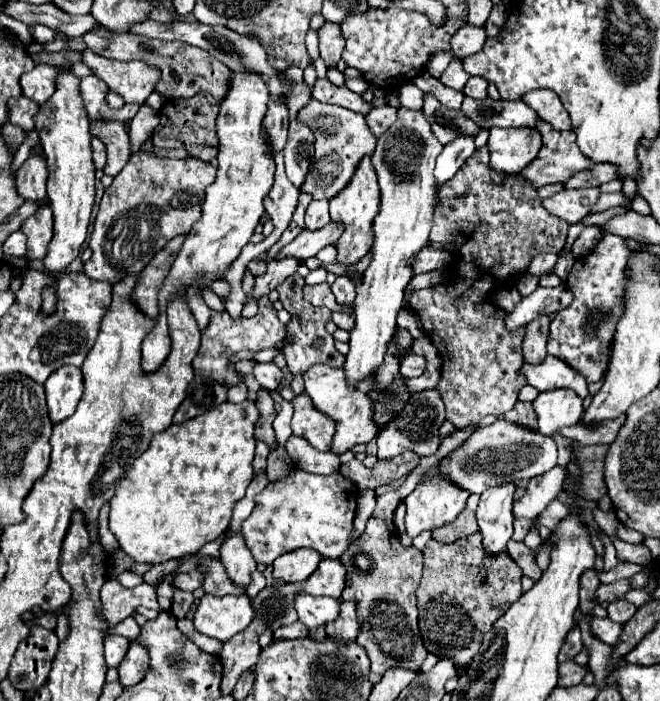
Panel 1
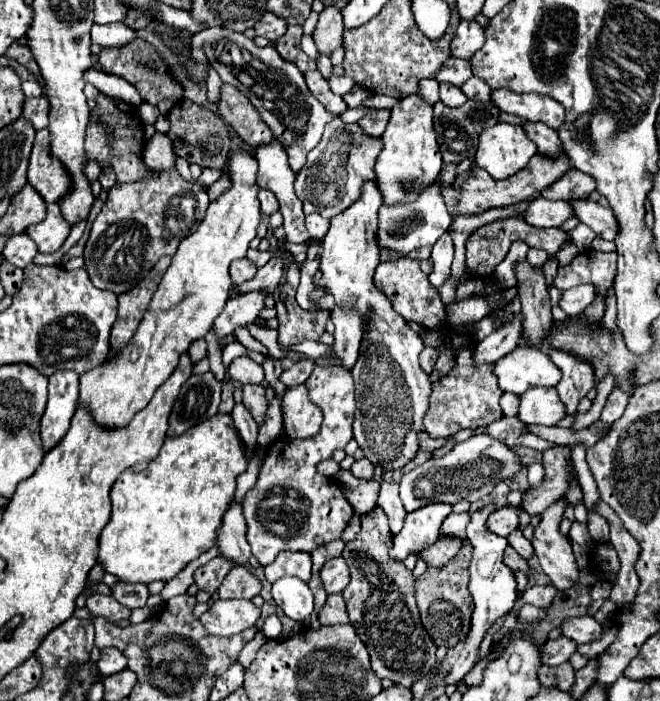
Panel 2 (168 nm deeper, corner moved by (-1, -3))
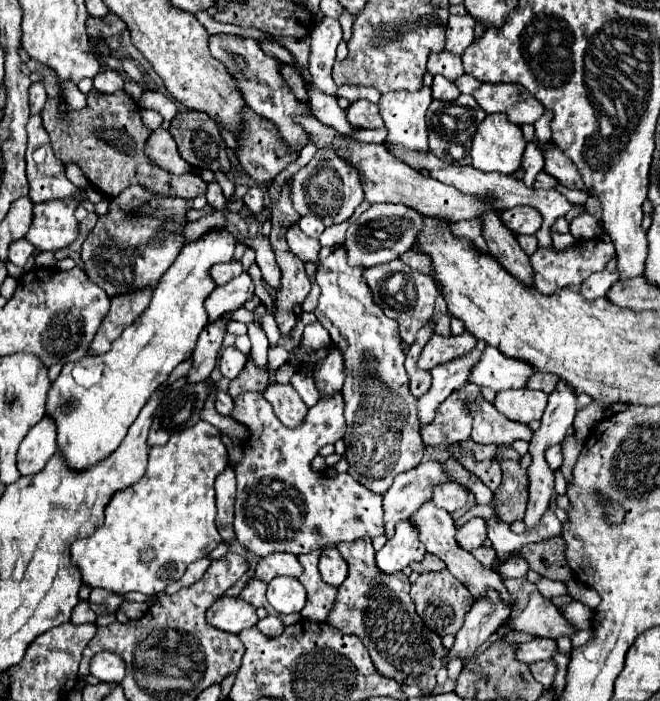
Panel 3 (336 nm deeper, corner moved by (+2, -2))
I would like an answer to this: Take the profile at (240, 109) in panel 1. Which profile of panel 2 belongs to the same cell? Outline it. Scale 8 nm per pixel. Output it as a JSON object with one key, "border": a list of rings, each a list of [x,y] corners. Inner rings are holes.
{"border":[[[250,150],[234,152],[230,160],[232,188],[208,206],[206,218],[198,230],[186,236],[172,258],[152,302],[134,334],[134,342],[142,346],[136,362],[128,360],[126,352],[110,358],[102,366],[80,376],[78,408],[90,410],[90,418],[104,428],[124,428],[130,418],[148,406],[154,392],[176,370],[180,356],[188,346],[204,338],[212,328],[214,318],[224,310],[232,280],[228,266],[232,260],[244,258],[250,240],[256,236],[260,224],[260,202],[256,186],[258,162]]]}

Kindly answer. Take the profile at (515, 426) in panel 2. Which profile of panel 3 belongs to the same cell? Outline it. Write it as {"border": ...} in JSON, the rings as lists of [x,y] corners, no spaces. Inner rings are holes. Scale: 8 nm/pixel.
{"border":[[[551,445],[545,449],[545,457],[551,469],[559,469],[563,463],[563,455],[561,455],[561,445]]]}

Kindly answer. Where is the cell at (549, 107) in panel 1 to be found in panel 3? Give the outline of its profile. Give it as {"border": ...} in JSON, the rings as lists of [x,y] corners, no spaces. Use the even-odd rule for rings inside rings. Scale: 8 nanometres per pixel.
{"border":[[[483,83],[477,93],[473,93],[473,97],[487,113],[505,113],[509,121],[515,121],[517,125],[535,123],[545,113],[545,107],[515,83]]]}

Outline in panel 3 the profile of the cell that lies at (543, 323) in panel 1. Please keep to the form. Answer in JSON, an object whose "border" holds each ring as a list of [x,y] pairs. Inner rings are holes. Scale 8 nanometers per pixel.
{"border":[[[487,213],[483,219],[483,233],[491,255],[523,285],[533,287],[533,269],[527,253],[519,247],[517,239],[505,229],[497,213]]]}

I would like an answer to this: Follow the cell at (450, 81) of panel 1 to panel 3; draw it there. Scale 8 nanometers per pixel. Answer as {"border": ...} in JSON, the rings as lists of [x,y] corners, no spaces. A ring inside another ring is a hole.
{"border":[[[449,51],[431,53],[429,61],[427,61],[427,71],[431,75],[443,75],[449,81],[457,81],[457,77],[461,77],[465,73],[461,57],[453,55]]]}

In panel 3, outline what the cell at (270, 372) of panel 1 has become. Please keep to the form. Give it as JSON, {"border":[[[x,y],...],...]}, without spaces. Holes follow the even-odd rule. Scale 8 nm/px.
{"border":[[[227,347],[219,355],[219,369],[221,369],[223,377],[227,377],[227,379],[239,377],[239,373],[243,371],[245,365],[247,365],[247,357],[241,351],[237,351],[235,347]]]}

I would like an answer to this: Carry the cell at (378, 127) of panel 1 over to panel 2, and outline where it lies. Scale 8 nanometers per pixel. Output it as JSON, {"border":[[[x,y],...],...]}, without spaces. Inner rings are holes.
{"border":[[[370,108],[362,120],[358,120],[358,126],[362,126],[362,130],[370,136],[382,136],[382,132],[386,130],[386,124],[388,124],[388,118],[390,118],[390,110],[382,108],[382,110],[376,110],[376,108]]]}

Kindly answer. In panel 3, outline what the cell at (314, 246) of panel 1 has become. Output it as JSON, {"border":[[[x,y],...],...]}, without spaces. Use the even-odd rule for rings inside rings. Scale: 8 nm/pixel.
{"border":[[[241,273],[233,281],[213,289],[213,293],[205,301],[209,321],[217,321],[217,317],[221,317],[223,313],[243,307],[243,303],[253,295],[255,295],[255,285],[249,273]]]}

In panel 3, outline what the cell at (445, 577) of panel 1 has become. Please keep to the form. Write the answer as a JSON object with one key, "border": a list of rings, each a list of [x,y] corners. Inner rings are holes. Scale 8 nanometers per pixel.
{"border":[[[447,569],[419,575],[419,579],[411,585],[411,599],[415,601],[417,615],[439,637],[457,635],[463,625],[463,617],[469,611],[469,605],[473,603],[469,589],[465,589],[465,585],[461,585],[461,581],[457,581],[457,577],[453,577]]]}

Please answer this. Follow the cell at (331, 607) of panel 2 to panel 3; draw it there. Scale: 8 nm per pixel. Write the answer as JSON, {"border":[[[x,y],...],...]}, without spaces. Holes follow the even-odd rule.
{"border":[[[327,547],[315,549],[313,553],[305,553],[299,557],[301,565],[305,567],[305,573],[299,577],[299,581],[307,589],[307,605],[301,611],[301,617],[305,617],[307,621],[319,621],[319,623],[323,623],[329,617],[337,601],[337,589],[321,581],[321,575],[317,569],[319,557],[325,549]]]}

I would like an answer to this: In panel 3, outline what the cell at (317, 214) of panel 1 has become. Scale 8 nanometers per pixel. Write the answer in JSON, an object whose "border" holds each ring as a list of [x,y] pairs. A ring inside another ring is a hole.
{"border":[[[305,215],[305,217],[301,217],[299,219],[299,227],[301,227],[301,231],[307,237],[315,237],[315,239],[325,231],[325,225],[323,225],[321,217],[317,217],[317,215]]]}

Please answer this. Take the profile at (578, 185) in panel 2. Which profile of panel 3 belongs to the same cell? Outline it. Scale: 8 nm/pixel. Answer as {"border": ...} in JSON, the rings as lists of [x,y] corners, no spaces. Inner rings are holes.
{"border":[[[541,171],[537,177],[535,177],[535,185],[533,187],[537,187],[537,189],[559,189],[559,187],[563,187],[555,177],[551,177],[551,175],[547,175],[545,171]]]}

